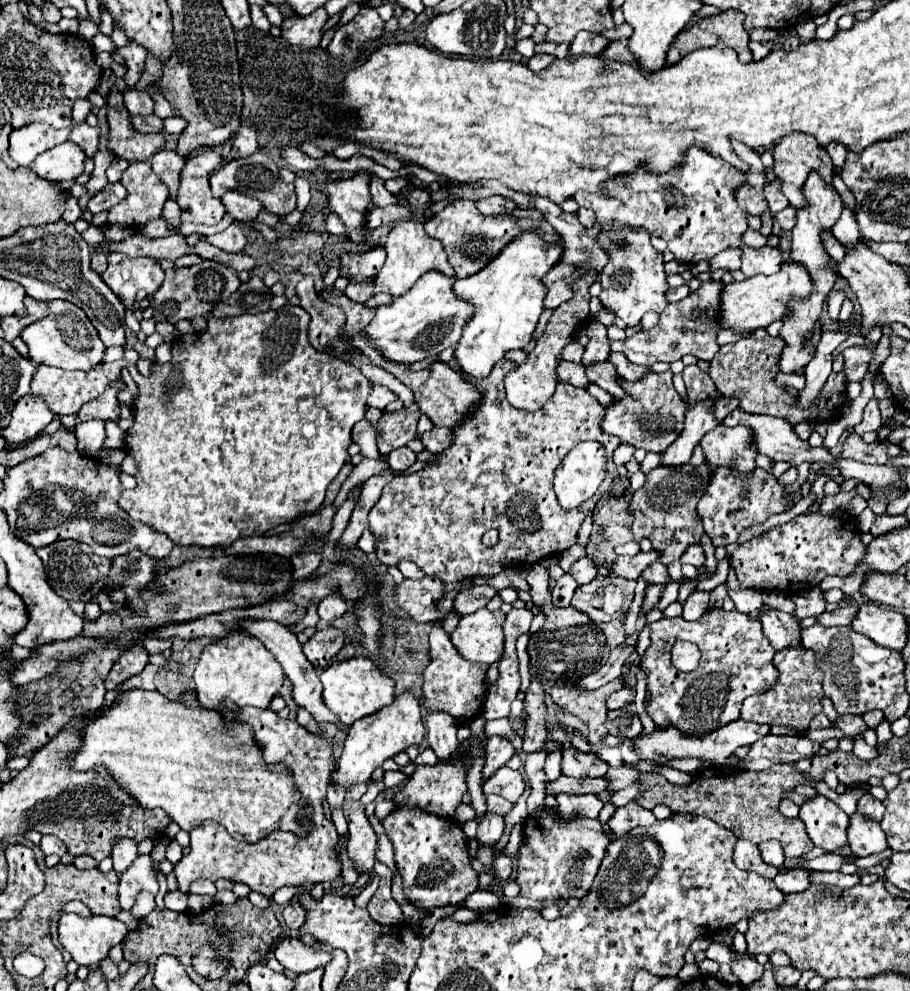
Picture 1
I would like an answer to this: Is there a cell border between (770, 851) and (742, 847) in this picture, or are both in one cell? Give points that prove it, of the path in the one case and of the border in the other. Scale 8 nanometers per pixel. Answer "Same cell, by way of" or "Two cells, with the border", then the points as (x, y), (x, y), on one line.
Two cells, with the border (758, 845), (762, 860), (764, 860), (764, 862), (766, 862), (768, 866), (773, 866), (774, 868), (782, 870)

